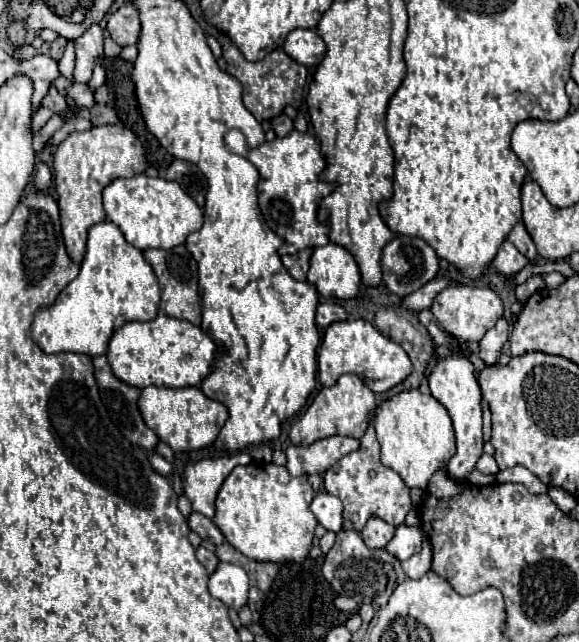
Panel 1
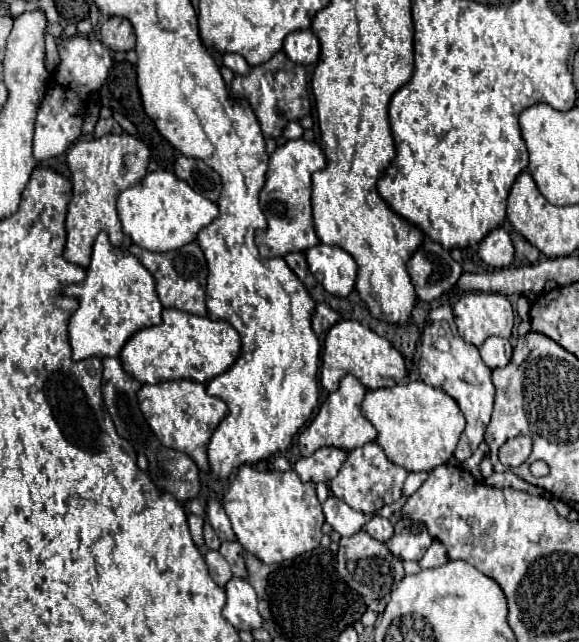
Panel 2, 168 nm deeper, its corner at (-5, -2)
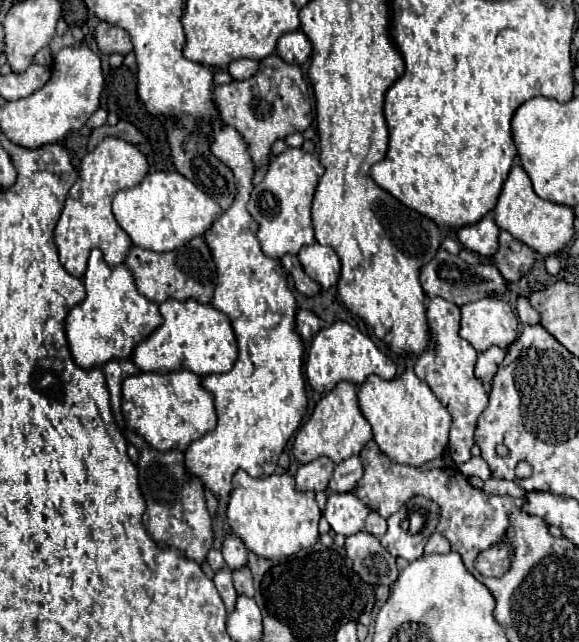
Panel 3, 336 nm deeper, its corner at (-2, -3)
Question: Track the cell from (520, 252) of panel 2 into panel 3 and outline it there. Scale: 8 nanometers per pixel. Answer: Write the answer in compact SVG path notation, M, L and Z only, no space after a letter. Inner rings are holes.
M500 230L498 250L492 254L492 262L508 282L516 282L532 270L534 250L514 238L510 232Z

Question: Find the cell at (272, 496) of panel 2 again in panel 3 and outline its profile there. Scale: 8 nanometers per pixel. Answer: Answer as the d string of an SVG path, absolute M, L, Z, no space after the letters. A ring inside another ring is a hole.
M238 470L232 480L232 494L228 504L228 524L236 536L242 538L246 548L262 558L276 560L292 556L318 542L318 520L322 516L314 492L296 492L290 474L272 474L268 478L252 478Z

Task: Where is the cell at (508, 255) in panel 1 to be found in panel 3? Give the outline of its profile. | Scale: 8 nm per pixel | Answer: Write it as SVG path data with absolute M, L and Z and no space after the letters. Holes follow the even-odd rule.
M486 214L480 222L476 224L468 224L456 230L458 240L472 252L488 258L496 252L498 248L498 232L500 228L496 226L494 218L490 214Z

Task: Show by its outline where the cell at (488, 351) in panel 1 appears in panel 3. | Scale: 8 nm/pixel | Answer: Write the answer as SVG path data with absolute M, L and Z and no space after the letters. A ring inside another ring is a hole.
M494 346L494 348L488 348L486 352L480 352L480 354L478 354L478 362L476 362L474 374L478 376L478 380L482 380L484 388L490 388L492 378L494 378L494 374L496 374L498 366L502 364L504 356L506 356L506 350L496 348L496 346Z

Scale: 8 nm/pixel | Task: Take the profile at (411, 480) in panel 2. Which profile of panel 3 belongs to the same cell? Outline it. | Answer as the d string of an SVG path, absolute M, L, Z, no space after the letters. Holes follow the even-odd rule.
M332 494L328 498L324 516L336 534L352 536L364 530L364 520L370 508L354 494Z

